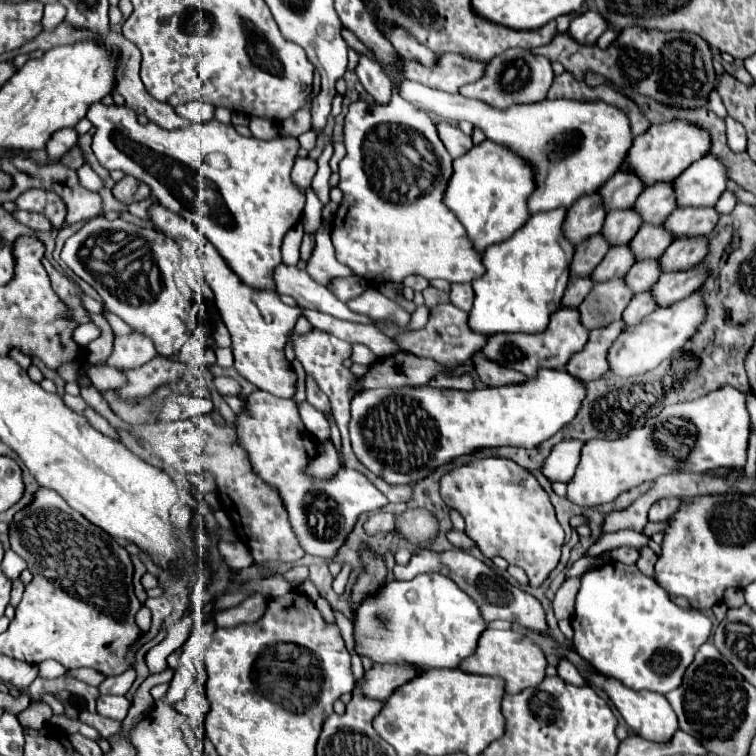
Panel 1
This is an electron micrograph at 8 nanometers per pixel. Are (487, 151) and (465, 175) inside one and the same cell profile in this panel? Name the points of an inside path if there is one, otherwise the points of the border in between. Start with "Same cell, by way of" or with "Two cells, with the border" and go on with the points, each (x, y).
Same cell, by way of (469, 161)

